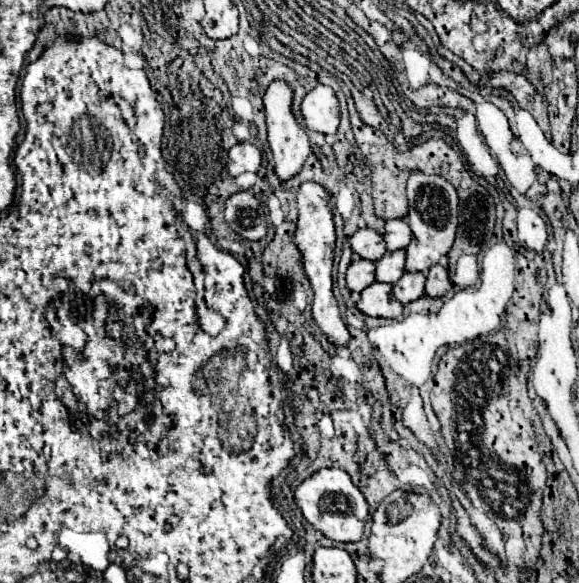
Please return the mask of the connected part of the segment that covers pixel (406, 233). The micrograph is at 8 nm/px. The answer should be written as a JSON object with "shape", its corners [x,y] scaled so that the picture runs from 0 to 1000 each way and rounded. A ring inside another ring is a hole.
{"shape":[[[672,376],[665,383],[661,410],[668,417],[668,431],[699,427],[706,420],[706,413],[710,413],[710,389],[703,386],[699,376]]]}

